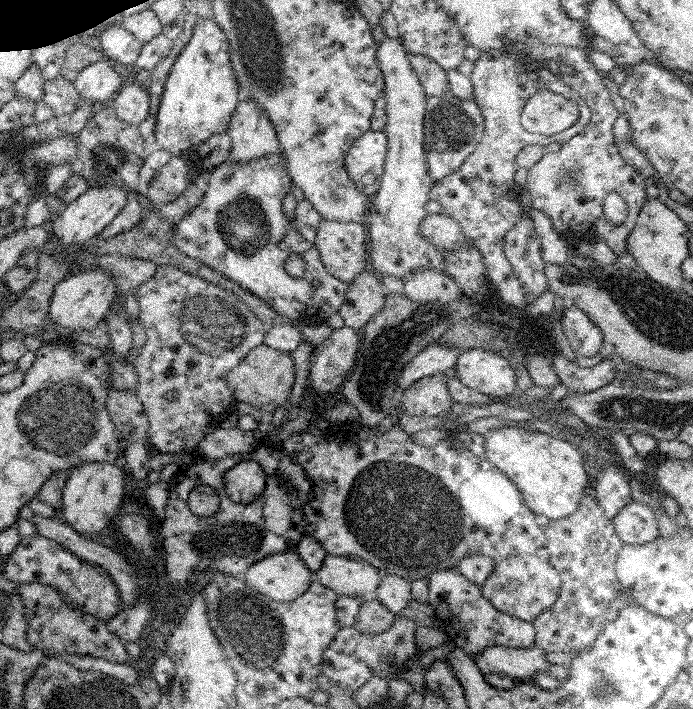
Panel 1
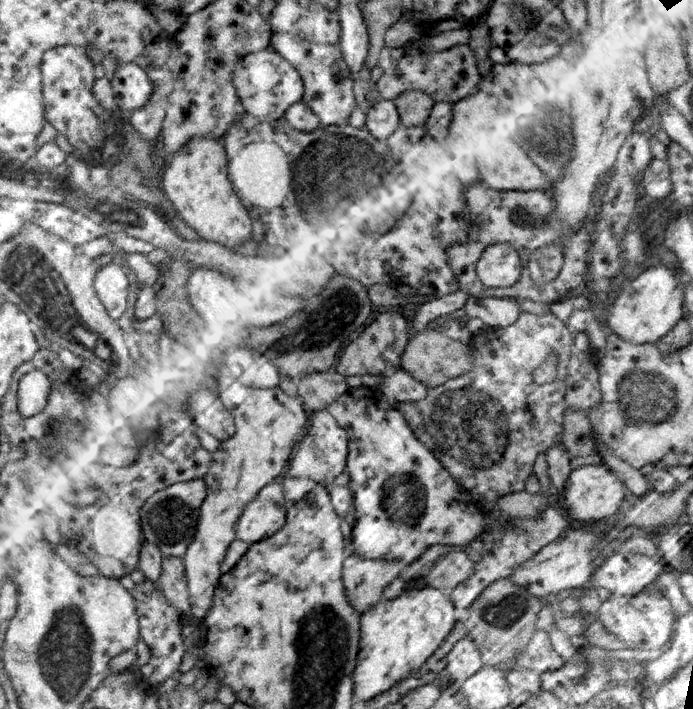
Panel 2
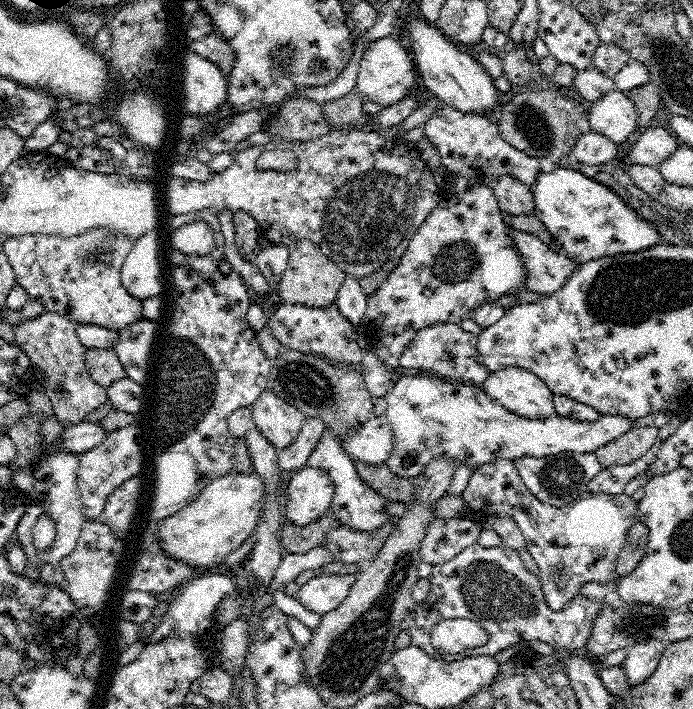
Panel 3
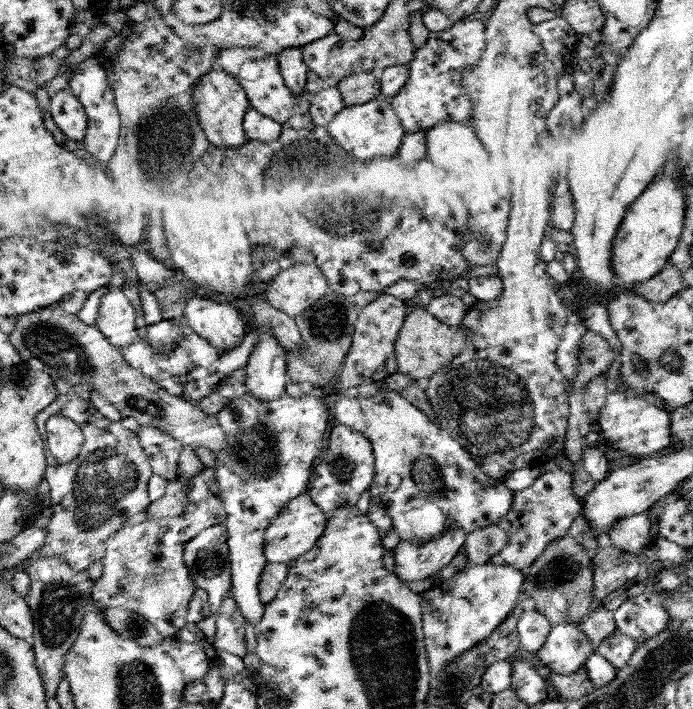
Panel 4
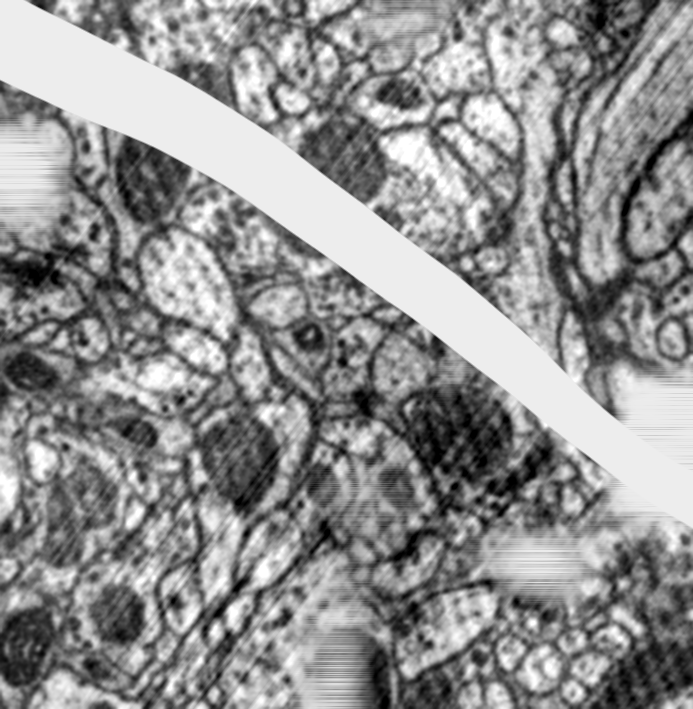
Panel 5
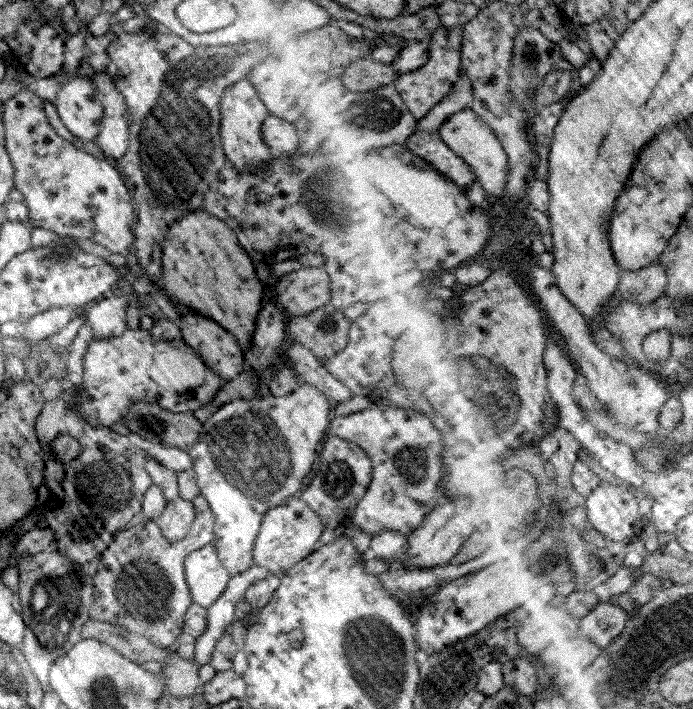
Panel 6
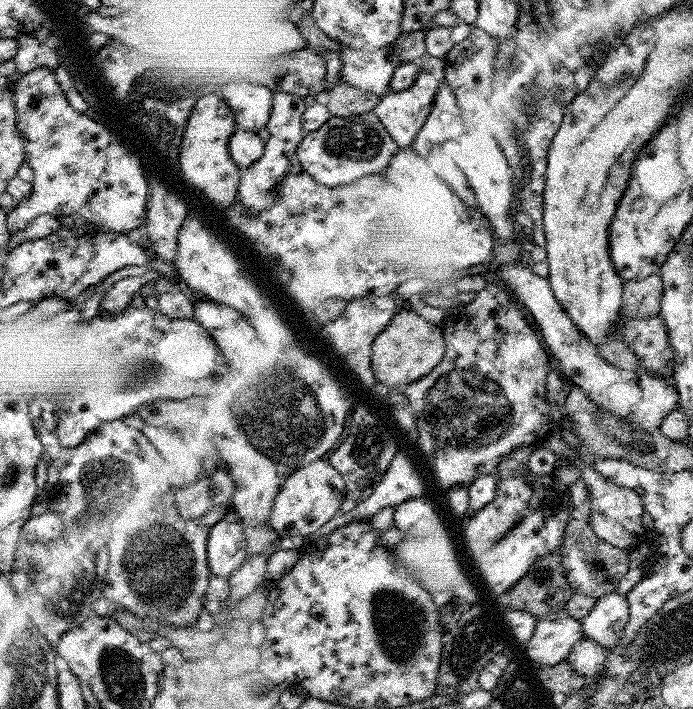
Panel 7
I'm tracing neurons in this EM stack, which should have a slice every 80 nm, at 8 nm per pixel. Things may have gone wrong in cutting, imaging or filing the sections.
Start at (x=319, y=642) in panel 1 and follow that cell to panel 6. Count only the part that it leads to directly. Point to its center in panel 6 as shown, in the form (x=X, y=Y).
(x=424, y=91)

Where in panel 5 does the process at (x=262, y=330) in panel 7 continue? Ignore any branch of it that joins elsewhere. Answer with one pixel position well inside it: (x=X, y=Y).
(x=185, y=284)

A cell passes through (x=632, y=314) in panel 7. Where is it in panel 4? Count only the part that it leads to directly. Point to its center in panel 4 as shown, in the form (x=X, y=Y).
(x=670, y=281)

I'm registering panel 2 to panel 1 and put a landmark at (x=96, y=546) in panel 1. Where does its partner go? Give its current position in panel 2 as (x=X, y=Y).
(x=660, y=266)

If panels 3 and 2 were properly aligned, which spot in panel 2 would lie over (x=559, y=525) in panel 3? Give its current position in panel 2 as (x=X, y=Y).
(x=122, y=502)

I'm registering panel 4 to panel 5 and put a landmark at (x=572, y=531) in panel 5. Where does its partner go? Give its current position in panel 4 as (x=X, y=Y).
(x=596, y=508)

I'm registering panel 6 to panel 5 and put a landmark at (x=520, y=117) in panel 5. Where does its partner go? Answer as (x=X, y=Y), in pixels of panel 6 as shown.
(x=498, y=136)

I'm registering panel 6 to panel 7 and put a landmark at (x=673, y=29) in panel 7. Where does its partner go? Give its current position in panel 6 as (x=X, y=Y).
(x=669, y=23)

